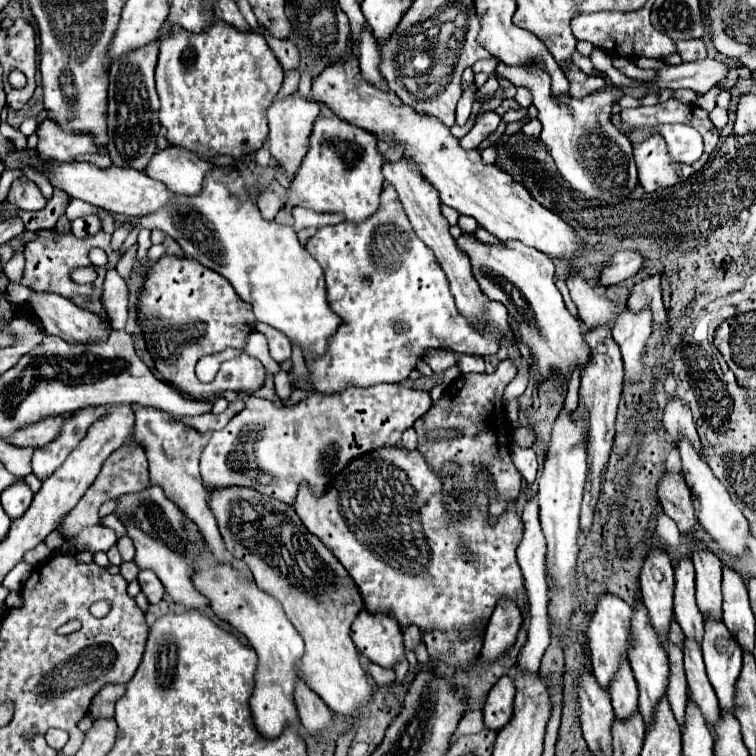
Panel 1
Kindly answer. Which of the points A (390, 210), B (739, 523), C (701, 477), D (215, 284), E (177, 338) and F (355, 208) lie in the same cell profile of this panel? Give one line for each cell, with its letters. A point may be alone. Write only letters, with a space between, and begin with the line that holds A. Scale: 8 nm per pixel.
A
B C
D E
F

